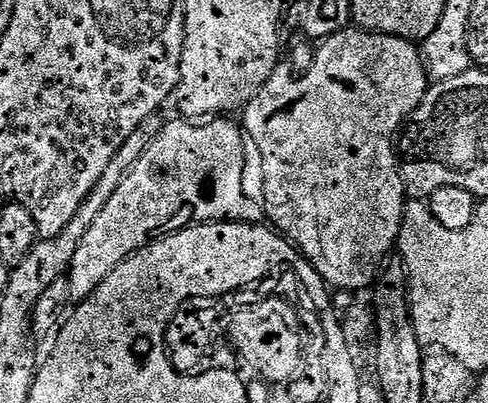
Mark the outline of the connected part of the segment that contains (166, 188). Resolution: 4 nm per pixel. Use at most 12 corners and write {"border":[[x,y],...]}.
{"border":[[227,117],[164,122],[73,253],[88,299],[148,243],[258,224]]}

